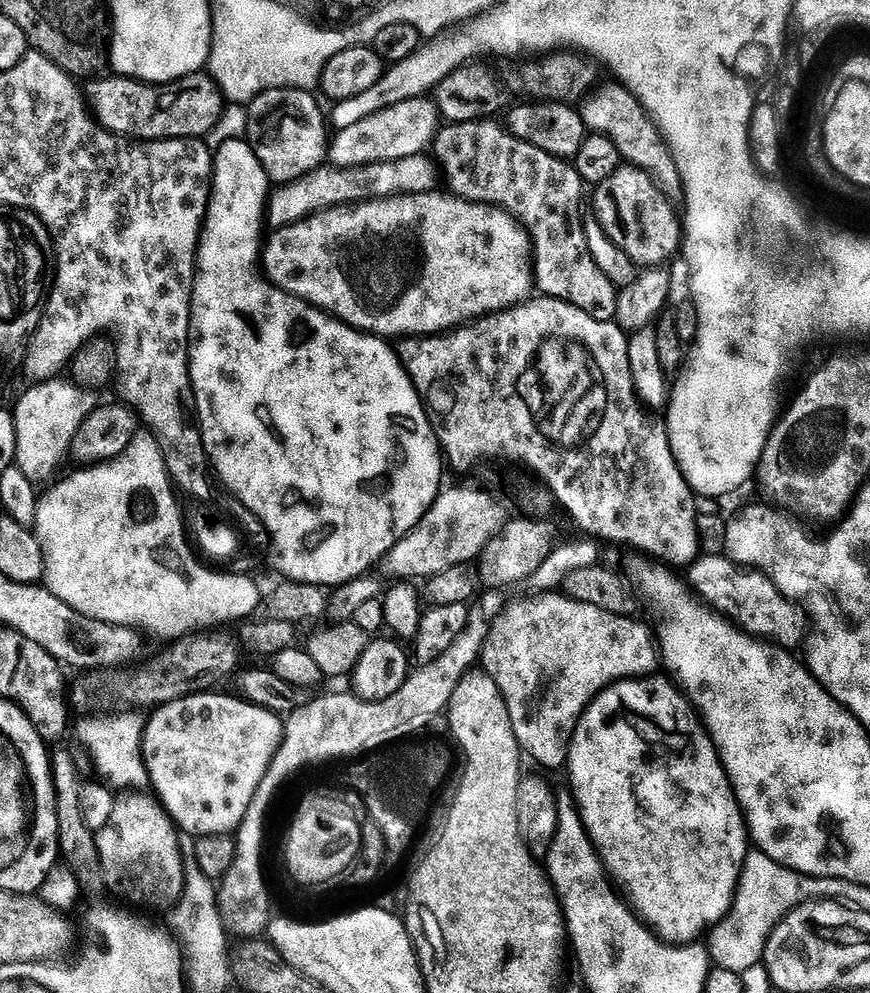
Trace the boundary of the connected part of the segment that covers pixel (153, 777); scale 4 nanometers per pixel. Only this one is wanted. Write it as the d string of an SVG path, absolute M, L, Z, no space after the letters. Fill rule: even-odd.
M209 690L187 696L169 704L161 704L144 725L144 764L150 788L172 817L172 823L181 833L202 836L232 836L240 828L246 810L258 790L258 782L266 774L270 762L284 741L285 721L277 713L257 704L250 704L239 695L215 696Z

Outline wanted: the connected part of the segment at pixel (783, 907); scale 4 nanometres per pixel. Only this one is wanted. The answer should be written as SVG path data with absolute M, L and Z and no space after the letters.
M749 851L744 865L740 868L740 881L736 884L736 897L732 900L732 908L717 922L716 927L707 933L706 947L711 963L722 970L735 972L744 972L750 966L758 966L763 961L763 948L768 945L770 934L789 912L793 912L802 904L815 902L821 898L846 898L850 893L852 893L852 887L847 880L834 878L824 880L821 876L807 876L774 862L774 858L770 858L765 852Z

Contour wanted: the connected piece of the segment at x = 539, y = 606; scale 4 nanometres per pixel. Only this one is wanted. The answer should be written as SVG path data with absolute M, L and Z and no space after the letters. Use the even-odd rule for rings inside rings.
M532 594L529 600L520 600L517 604L512 604L500 617L491 621L488 629L488 636L484 640L484 648L480 651L479 663L482 665L483 671L494 680L498 686L498 690L502 694L502 698L508 707L510 714L510 722L514 726L514 734L516 740L520 743L520 751L525 757L528 756L536 764L541 764L544 768L560 768L563 769L568 763L568 746L572 742L572 735L578 726L578 722L582 718L585 710L596 701L597 696L601 692L605 692L612 684L618 684L621 680L634 680L637 678L647 677L658 668L658 650L654 645L654 640L648 637L646 629L642 628L636 621L631 620L628 616L619 616L618 613L612 612L611 607L599 608L598 606L590 606L586 602L578 602L572 600L569 596L563 594Z

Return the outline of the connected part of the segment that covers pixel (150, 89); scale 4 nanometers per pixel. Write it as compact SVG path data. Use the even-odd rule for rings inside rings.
M203 71L184 76L180 80L171 80L169 84L145 84L143 80L129 80L127 76L109 75L109 80L100 78L86 96L91 111L97 120L109 132L141 140L194 140L207 137L218 126L226 107L224 91L216 84L211 75Z

